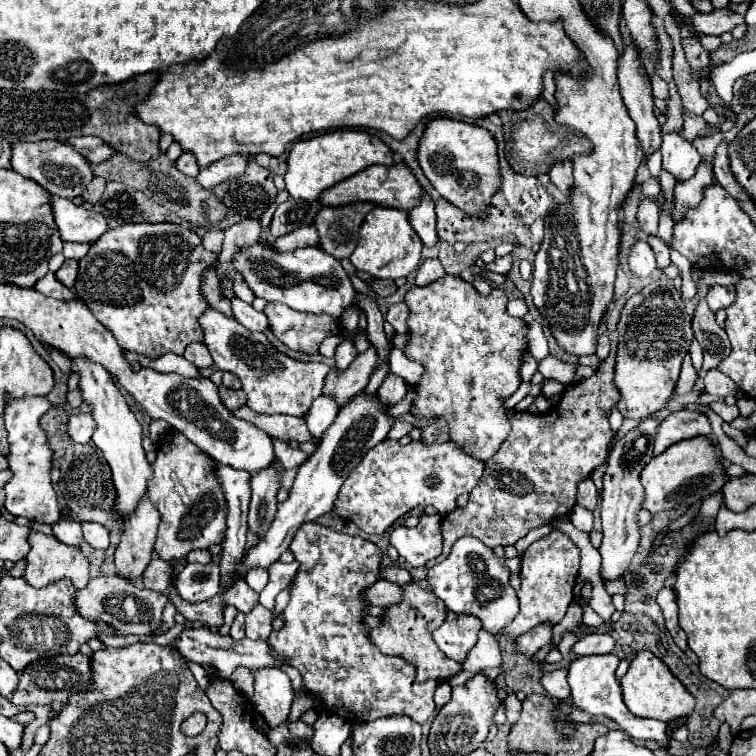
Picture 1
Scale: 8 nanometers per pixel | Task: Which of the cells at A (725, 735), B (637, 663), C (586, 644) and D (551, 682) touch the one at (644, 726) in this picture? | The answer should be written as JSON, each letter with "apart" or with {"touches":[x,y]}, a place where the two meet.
{"A":"apart","B":{"touches":[632,712]},"C":{"touches":[597,654]},"D":{"touches":[568,683]}}

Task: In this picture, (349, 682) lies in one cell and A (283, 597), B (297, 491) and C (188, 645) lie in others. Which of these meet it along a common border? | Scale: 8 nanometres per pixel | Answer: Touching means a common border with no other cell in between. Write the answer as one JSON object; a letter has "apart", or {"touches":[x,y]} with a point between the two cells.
{"A":{"touches":[289,599]},"B":{"touches":[297,530]},"C":{"touches":[272,653]}}

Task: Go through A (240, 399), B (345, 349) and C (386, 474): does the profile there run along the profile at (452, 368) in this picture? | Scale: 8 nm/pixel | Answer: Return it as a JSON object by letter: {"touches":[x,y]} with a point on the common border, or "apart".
{"A":"apart","B":"apart","C":{"touches":[466,452]}}

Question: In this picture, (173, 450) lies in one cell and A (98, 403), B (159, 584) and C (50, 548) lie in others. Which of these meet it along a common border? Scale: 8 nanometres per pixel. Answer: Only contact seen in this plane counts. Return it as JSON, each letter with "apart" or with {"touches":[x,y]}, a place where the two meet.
{"A":{"touches":[149,479]},"B":{"touches":[163,558]},"C":"apart"}

